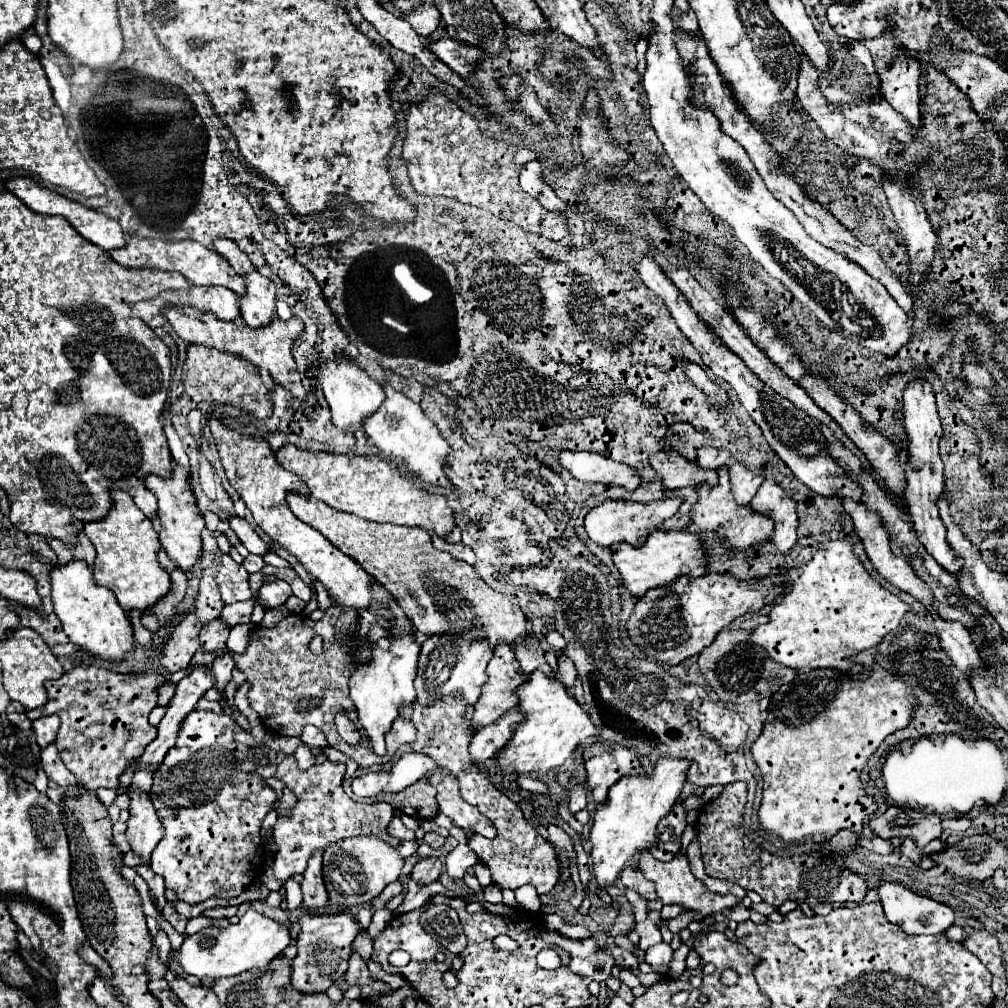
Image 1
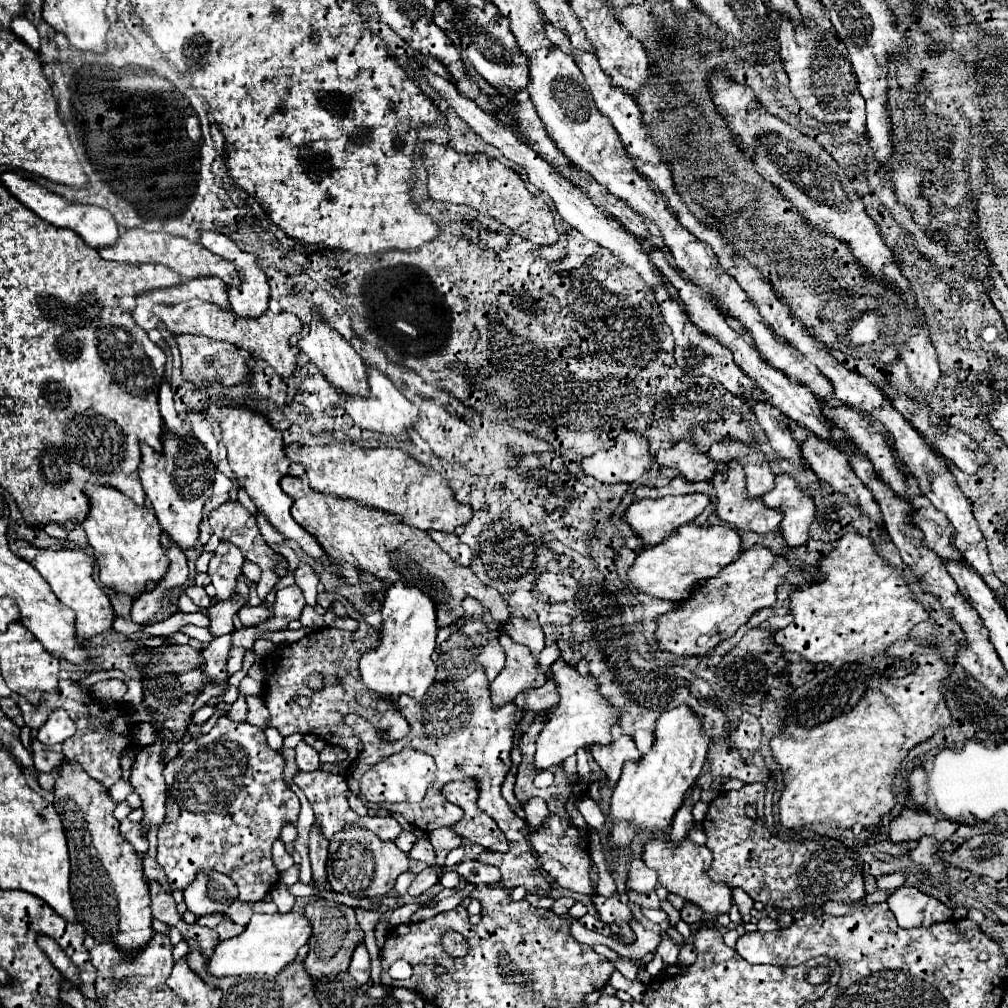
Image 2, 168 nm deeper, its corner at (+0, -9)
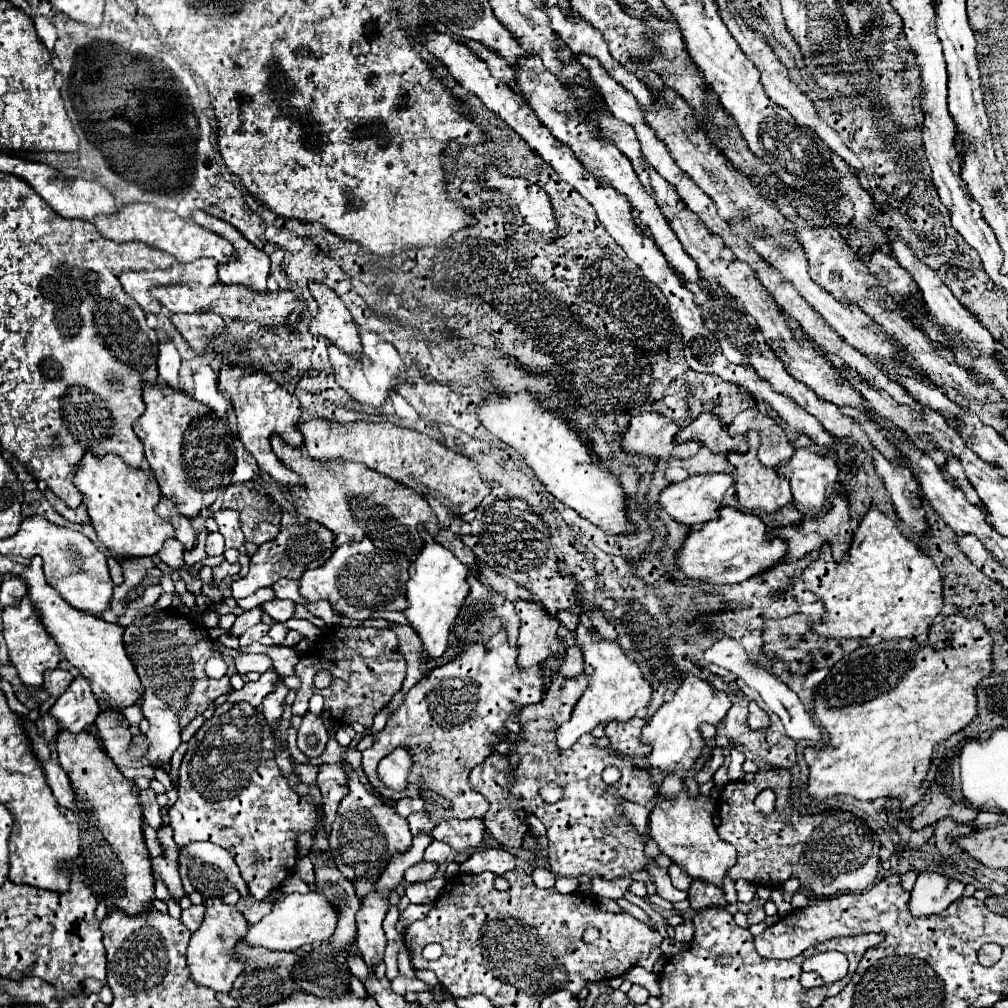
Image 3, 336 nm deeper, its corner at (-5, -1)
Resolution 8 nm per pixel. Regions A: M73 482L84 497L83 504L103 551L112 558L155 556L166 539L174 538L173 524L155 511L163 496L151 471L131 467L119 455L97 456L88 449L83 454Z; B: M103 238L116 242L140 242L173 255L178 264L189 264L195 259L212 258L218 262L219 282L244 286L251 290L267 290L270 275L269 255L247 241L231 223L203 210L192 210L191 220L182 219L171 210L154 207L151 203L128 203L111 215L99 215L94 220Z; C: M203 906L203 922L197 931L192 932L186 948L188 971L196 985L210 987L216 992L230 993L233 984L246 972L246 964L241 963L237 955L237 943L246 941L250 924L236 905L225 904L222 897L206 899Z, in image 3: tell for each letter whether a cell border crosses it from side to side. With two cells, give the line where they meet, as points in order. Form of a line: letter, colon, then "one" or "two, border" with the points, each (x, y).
A: one
B: two, border (191, 220), (217, 232), (232, 245), (232, 254), (225, 262), (218, 263)
C: one

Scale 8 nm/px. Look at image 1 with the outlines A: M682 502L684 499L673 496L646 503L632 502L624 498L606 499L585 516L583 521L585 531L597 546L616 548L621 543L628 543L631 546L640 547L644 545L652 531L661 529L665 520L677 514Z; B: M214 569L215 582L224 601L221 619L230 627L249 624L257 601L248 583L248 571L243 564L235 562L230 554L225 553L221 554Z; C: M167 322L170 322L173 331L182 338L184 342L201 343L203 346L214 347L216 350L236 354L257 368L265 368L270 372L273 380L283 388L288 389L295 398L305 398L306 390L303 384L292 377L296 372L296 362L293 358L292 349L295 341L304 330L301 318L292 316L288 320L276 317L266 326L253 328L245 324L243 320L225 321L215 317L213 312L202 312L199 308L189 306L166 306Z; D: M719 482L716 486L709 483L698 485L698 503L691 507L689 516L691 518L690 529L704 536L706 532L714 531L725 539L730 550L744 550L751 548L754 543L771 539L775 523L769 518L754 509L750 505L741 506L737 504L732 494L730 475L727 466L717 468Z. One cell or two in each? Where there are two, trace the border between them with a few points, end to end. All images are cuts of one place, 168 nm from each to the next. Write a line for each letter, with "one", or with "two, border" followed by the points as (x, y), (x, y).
A: one
B: two, border (255, 598), (239, 601), (224, 605)
C: one
D: one

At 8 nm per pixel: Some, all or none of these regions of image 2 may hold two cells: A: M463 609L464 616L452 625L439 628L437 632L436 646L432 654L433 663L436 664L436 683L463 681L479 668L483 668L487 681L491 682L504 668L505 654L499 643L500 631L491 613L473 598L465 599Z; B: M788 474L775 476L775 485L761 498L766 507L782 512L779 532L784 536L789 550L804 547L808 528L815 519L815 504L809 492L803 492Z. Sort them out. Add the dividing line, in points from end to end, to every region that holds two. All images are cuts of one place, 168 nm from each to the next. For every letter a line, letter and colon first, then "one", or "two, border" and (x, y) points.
A: one
B: one

